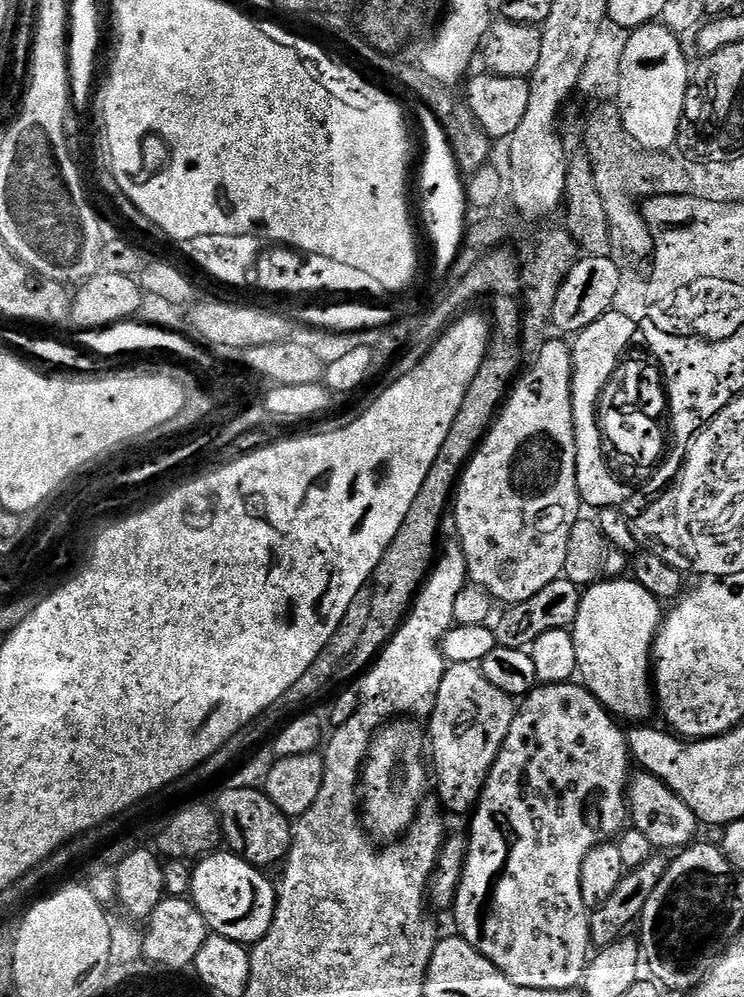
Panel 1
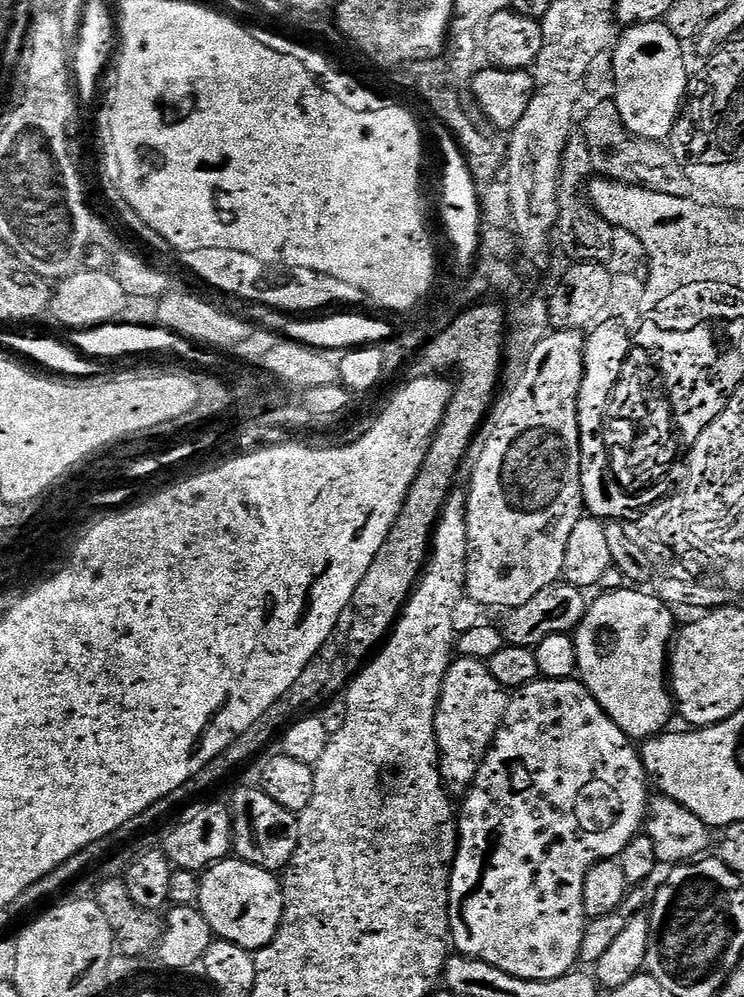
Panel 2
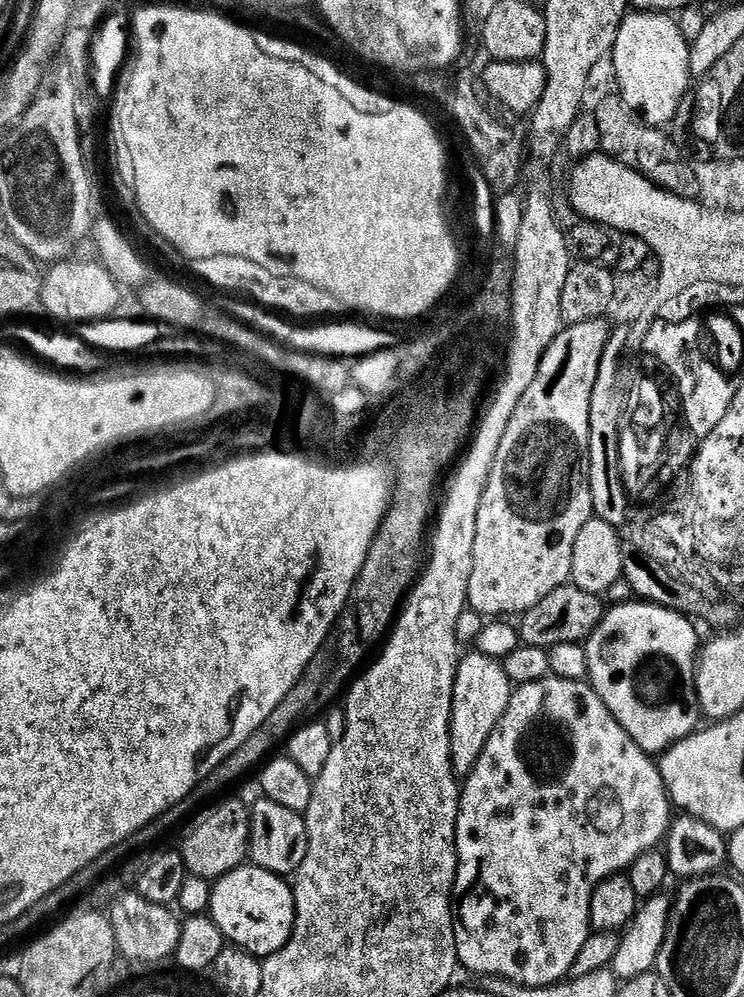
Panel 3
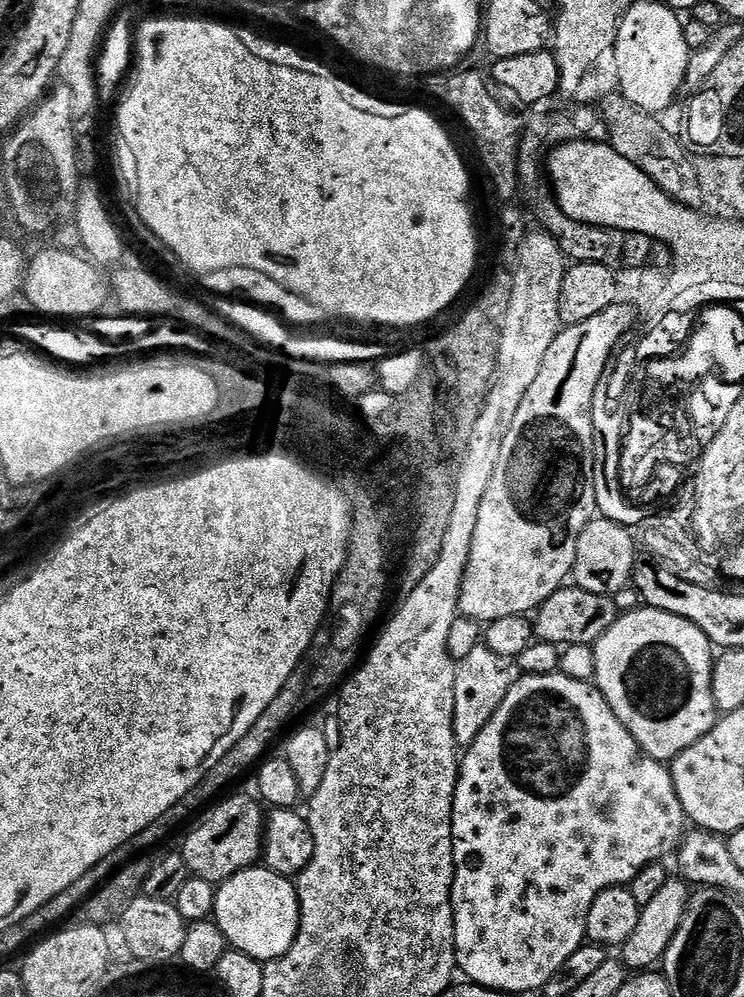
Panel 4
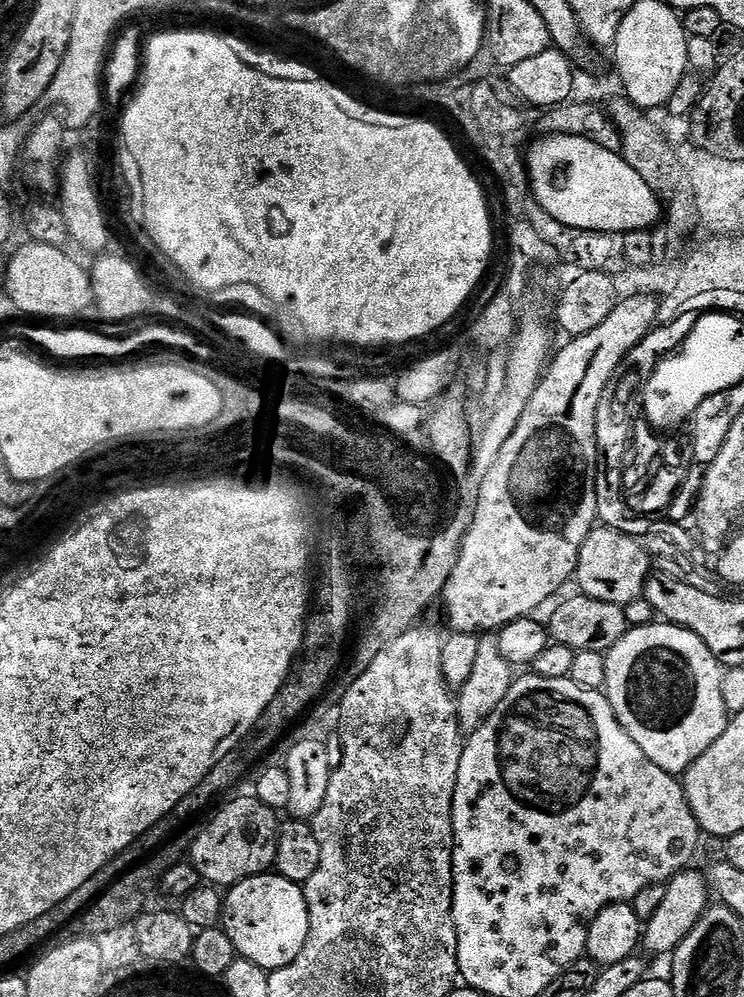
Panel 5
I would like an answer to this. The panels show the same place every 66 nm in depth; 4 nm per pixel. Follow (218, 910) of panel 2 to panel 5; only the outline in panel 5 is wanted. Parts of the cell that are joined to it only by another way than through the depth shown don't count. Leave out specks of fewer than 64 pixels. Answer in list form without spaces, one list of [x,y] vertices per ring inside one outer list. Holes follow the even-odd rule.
[[[279,874],[246,876],[227,889],[223,897],[222,927],[234,942],[237,953],[243,959],[253,960],[258,966],[269,970],[285,968],[294,962],[308,936],[308,898],[305,889]]]

